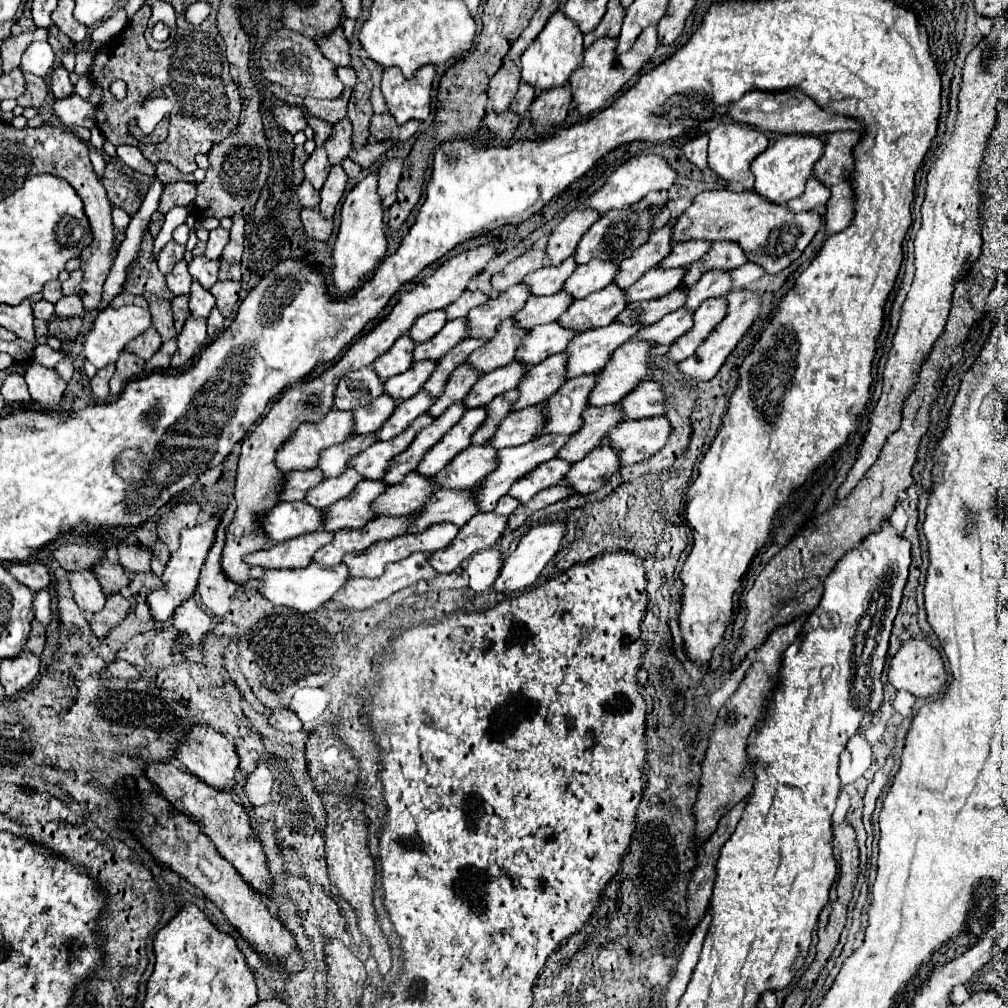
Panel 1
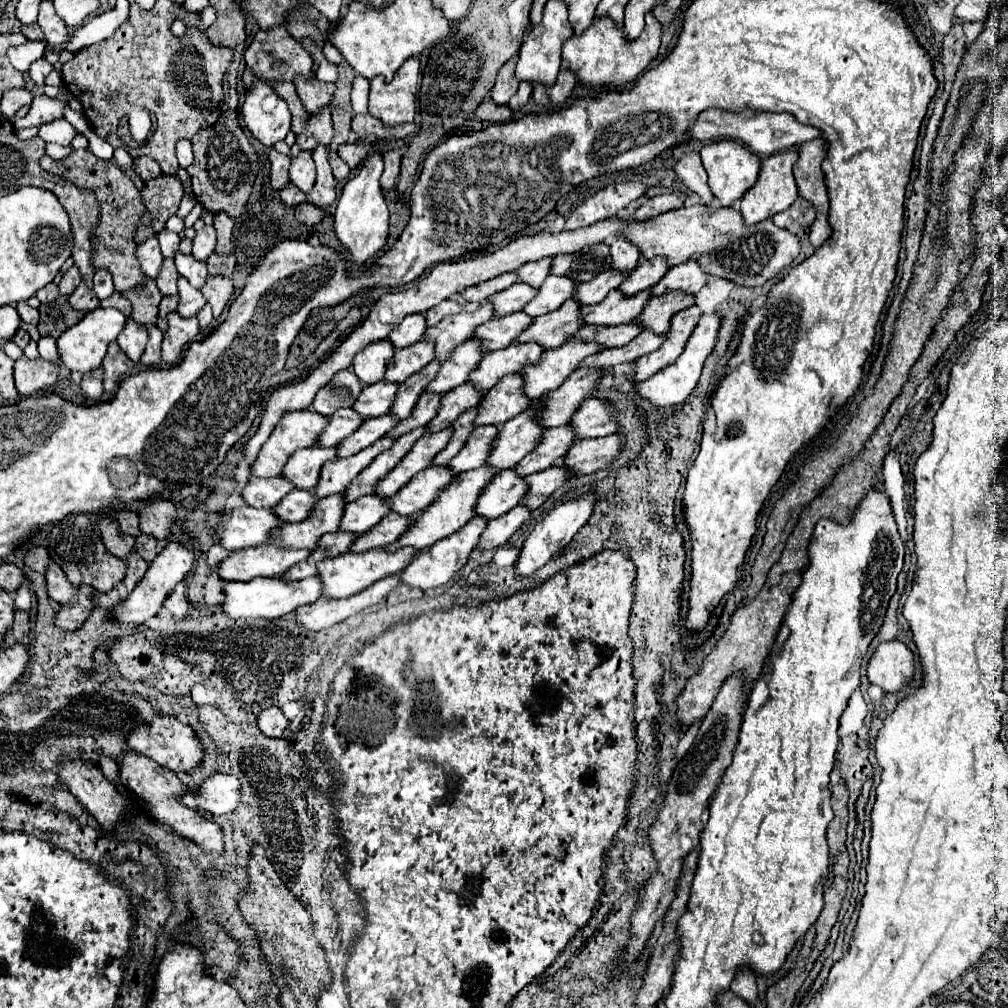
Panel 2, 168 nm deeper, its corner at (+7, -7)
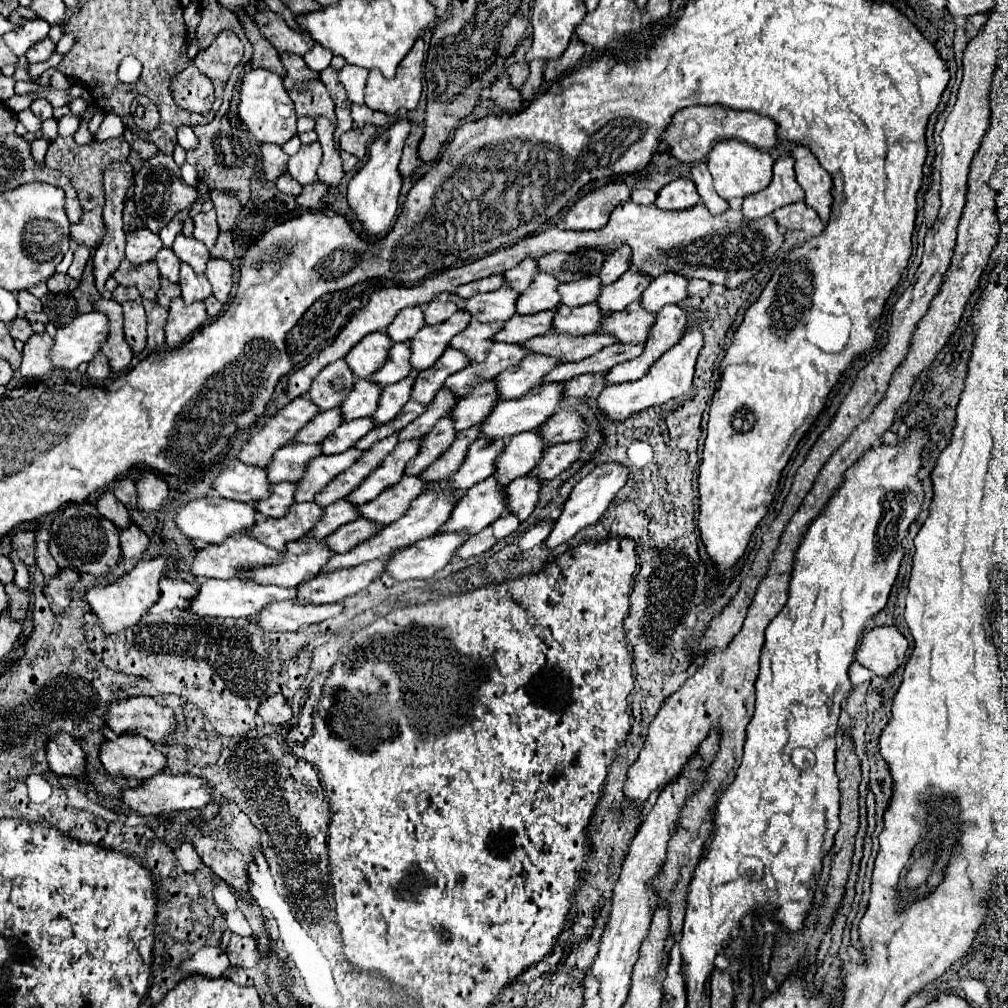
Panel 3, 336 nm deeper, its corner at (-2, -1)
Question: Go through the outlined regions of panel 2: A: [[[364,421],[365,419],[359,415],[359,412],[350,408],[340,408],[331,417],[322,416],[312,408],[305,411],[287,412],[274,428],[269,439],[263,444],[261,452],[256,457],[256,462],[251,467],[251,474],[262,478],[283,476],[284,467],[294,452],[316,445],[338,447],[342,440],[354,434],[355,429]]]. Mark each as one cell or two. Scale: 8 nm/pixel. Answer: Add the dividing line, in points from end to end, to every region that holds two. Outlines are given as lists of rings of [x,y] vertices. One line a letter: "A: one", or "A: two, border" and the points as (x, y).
A: two, border (329, 417), (324, 430), (318, 436), (318, 444)

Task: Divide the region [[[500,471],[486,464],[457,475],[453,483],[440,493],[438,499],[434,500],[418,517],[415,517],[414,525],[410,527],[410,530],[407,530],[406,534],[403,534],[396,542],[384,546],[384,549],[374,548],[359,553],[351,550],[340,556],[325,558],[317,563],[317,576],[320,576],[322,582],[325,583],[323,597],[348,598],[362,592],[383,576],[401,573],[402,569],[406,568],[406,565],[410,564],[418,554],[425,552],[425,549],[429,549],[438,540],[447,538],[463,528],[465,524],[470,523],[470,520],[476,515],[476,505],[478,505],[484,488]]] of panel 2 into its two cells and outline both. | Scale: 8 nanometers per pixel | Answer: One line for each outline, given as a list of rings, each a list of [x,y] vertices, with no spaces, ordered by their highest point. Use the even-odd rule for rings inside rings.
[[[486,464],[480,468],[474,468],[457,475],[453,483],[440,493],[438,499],[434,500],[418,517],[415,517],[414,525],[410,527],[410,530],[407,530],[406,534],[403,534],[396,542],[384,546],[384,549],[389,551],[397,551],[402,547],[429,549],[438,540],[447,538],[460,528],[463,528],[465,524],[469,524],[470,520],[476,515],[476,505],[478,505],[478,500],[484,488],[486,488],[487,484],[490,484],[494,476],[497,476],[500,471]]]
[[[402,547],[397,551],[389,551],[382,548],[366,550],[366,552],[354,553],[349,551],[340,556],[325,558],[317,563],[318,574],[325,583],[323,597],[344,599],[362,592],[383,576],[399,574],[406,565],[410,564],[414,557],[425,552],[425,549],[414,547]]]

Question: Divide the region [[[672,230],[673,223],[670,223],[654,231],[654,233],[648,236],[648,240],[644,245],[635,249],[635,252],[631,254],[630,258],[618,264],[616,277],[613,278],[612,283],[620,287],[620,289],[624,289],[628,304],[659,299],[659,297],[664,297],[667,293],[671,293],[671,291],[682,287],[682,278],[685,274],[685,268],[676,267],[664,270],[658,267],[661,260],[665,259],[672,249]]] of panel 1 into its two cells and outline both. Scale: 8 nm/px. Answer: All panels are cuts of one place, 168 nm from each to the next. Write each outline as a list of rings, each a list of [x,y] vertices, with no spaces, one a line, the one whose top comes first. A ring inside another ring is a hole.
[[[670,223],[650,234],[644,245],[637,247],[630,258],[618,264],[616,277],[612,283],[620,289],[628,289],[646,271],[658,267],[672,249],[672,230],[673,223]]]
[[[661,267],[649,269],[633,285],[624,290],[625,298],[628,300],[628,304],[631,304],[664,297],[667,293],[682,287],[684,274],[685,268],[683,267],[665,270]]]

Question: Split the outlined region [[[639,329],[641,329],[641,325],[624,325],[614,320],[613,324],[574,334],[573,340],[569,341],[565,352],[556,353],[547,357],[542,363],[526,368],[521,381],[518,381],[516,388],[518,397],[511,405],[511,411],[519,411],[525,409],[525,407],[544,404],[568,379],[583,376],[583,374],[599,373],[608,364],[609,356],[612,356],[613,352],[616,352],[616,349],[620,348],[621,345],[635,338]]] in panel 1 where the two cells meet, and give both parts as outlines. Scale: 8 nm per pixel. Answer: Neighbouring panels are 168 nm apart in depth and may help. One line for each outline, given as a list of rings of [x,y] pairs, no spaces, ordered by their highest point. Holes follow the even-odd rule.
[[[614,320],[613,324],[574,334],[565,349],[566,380],[599,373],[608,364],[609,356],[635,338],[639,329],[641,325],[624,325]]]
[[[565,352],[556,353],[542,363],[526,368],[521,381],[518,381],[518,397],[511,405],[511,411],[548,401],[566,381],[566,361]]]

